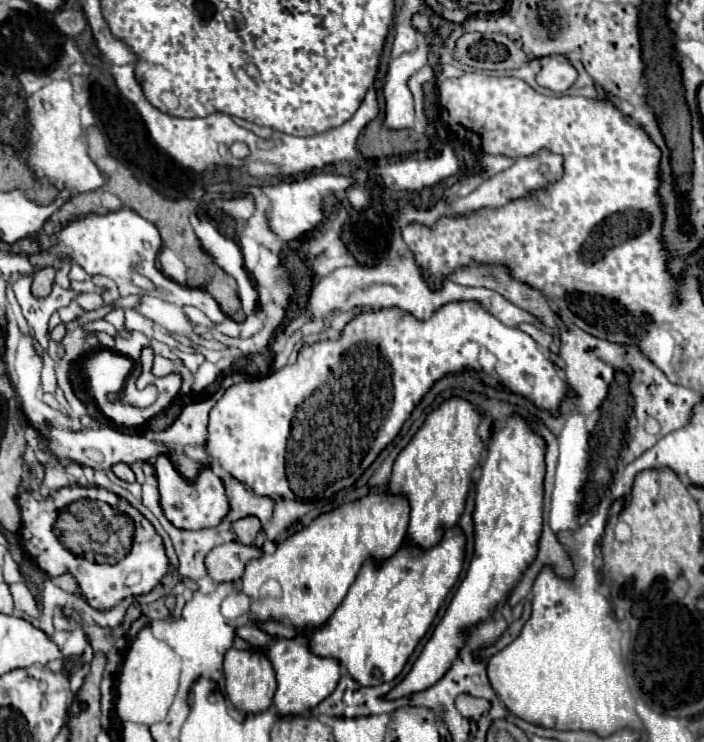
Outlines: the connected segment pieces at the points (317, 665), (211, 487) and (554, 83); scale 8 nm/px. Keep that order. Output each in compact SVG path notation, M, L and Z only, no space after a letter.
M298 635L296 639L276 639L272 645L264 647L264 649L252 647L248 641L236 637L234 647L236 649L254 649L268 657L268 661L272 663L272 667L276 671L276 681L278 681L278 691L274 695L274 707L282 717L296 717L296 715L302 715L304 711L314 709L320 701L324 701L334 691L334 685L338 685L338 679L340 679L338 661L312 655L304 635Z
M158 457L156 459L156 477L158 477L158 489L160 489L160 501L162 509L168 517L168 521L180 529L204 529L204 527L216 527L230 511L228 497L224 493L224 485L220 477L210 469L202 469L196 479L188 481L174 465L170 457Z
M564 55L544 57L542 71L536 77L540 87L546 87L554 93L568 91L576 79L578 79L578 71L572 67L572 63Z

